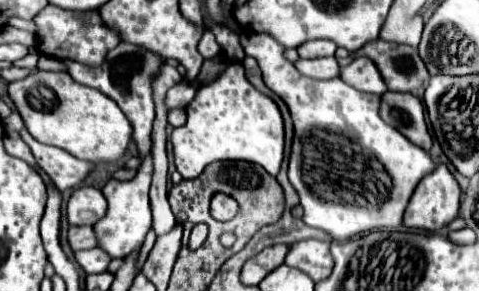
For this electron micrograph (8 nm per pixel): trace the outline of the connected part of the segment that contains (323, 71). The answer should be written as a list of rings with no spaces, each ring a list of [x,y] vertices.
[[[318,57],[318,59],[298,59],[296,69],[300,69],[302,75],[314,77],[314,79],[332,79],[340,75],[338,59],[332,57]]]

